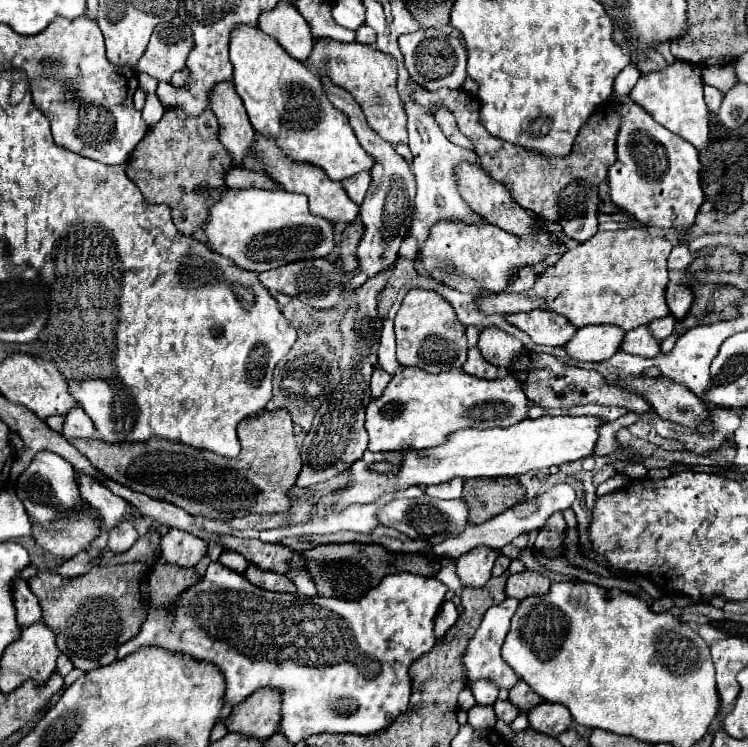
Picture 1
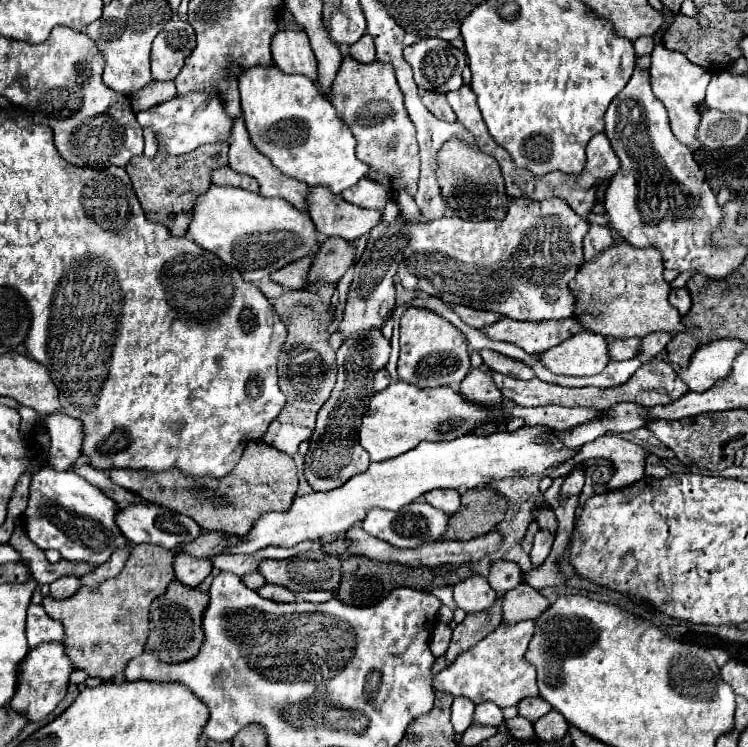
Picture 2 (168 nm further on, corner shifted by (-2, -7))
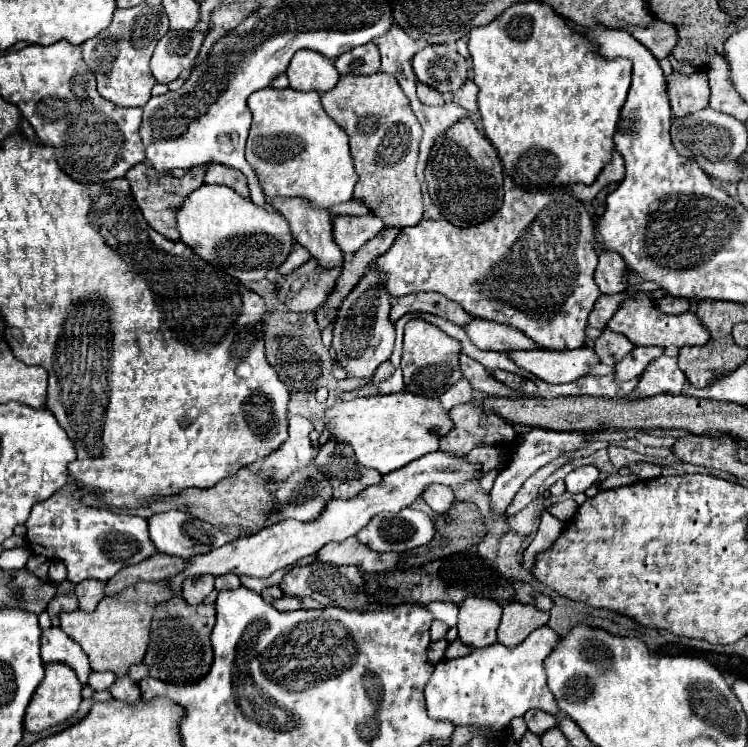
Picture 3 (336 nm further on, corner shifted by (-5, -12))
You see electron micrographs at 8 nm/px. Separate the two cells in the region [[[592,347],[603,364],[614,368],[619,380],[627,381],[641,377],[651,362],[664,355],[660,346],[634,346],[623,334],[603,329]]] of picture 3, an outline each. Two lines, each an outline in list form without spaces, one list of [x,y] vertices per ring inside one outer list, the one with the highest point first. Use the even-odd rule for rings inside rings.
[[[603,329],[599,339],[592,342],[592,347],[603,364],[614,368],[620,360],[631,353],[634,345],[623,334]]]
[[[634,346],[631,353],[615,365],[615,376],[622,381],[641,377],[649,364],[663,356],[664,352],[660,346]]]

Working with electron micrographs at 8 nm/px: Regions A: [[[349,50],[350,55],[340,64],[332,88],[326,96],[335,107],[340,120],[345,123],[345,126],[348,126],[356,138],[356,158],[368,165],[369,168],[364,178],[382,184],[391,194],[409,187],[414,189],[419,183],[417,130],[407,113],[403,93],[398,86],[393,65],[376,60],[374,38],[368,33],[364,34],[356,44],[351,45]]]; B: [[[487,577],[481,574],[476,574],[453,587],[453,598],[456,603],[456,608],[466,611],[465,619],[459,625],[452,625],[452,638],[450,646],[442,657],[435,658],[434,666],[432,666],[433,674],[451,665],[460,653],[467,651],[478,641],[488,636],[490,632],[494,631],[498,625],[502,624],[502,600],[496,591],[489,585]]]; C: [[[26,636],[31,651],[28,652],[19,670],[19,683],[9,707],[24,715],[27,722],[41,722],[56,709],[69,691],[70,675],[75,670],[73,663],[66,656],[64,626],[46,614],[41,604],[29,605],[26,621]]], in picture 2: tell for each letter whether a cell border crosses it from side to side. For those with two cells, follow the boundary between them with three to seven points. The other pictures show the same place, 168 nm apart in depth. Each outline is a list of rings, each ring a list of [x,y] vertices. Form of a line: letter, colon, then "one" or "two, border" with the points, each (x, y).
A: two, border (349, 56), (365, 63), (375, 60)
B: two, border (499, 597), (485, 610), (467, 614)
C: two, border (63, 644), (52, 641), (42, 642), (31, 649)

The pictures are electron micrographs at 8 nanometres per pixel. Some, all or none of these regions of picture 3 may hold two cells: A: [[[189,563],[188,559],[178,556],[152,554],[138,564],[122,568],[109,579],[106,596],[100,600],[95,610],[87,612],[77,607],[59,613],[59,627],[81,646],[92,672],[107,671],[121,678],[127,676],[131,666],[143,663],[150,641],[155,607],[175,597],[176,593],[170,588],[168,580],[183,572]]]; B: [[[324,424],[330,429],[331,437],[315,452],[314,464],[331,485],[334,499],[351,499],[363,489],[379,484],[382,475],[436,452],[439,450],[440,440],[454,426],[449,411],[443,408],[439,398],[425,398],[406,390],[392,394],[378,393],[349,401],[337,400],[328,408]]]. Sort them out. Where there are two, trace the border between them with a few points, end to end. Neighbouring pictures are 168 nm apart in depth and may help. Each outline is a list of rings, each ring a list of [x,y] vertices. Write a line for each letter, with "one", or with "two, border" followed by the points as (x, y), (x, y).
A: two, border (167, 581), (165, 579), (139, 579), (127, 585), (116, 594), (106, 595)
B: two, border (330, 438), (347, 442), (361, 464), (373, 467), (381, 475)

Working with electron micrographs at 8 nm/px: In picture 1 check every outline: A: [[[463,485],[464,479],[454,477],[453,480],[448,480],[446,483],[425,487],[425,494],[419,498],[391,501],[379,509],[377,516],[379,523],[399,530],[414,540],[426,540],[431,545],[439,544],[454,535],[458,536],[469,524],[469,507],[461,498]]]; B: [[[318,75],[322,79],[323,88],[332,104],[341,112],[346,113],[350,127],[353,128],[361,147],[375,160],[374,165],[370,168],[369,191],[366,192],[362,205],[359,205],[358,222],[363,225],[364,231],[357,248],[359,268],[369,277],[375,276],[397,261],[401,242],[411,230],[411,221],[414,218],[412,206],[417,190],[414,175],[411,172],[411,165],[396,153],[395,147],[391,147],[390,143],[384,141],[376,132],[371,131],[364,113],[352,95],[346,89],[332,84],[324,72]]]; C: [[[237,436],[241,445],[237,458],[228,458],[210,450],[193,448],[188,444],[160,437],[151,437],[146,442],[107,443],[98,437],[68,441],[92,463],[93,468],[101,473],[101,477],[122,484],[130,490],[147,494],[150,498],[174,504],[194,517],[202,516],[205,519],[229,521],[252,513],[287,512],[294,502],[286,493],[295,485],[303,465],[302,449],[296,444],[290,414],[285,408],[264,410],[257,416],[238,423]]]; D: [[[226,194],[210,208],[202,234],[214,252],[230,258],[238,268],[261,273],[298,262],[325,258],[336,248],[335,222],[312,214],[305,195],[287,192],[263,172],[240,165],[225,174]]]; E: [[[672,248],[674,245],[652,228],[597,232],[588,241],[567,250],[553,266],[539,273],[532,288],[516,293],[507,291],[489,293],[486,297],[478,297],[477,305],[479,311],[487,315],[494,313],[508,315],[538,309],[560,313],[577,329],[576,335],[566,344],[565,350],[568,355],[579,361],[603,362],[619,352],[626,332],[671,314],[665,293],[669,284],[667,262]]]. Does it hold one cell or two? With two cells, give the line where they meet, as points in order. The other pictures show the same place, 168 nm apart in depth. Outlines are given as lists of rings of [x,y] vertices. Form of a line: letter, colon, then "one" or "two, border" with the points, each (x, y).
A: two, border (425, 493), (439, 498), (460, 498)
B: one
C: one
D: two, border (229, 189), (250, 187), (280, 189)
E: two, border (577, 329), (582, 326), (609, 323), (626, 331)

